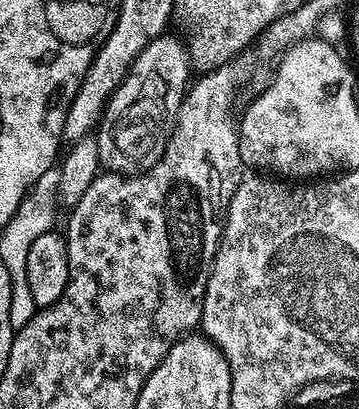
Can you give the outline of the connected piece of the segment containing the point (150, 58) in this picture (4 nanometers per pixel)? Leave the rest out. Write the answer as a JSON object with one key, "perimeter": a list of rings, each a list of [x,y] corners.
{"perimeter":[[[166,32],[159,38],[153,38],[139,52],[139,56],[129,65],[125,79],[118,84],[109,101],[105,103],[100,113],[99,123],[95,128],[97,139],[97,160],[106,171],[123,175],[139,174],[149,170],[163,156],[165,145],[169,143],[169,135],[177,113],[181,110],[181,102],[185,91],[190,85],[191,63],[188,49],[180,37],[172,38],[172,33]]]}

